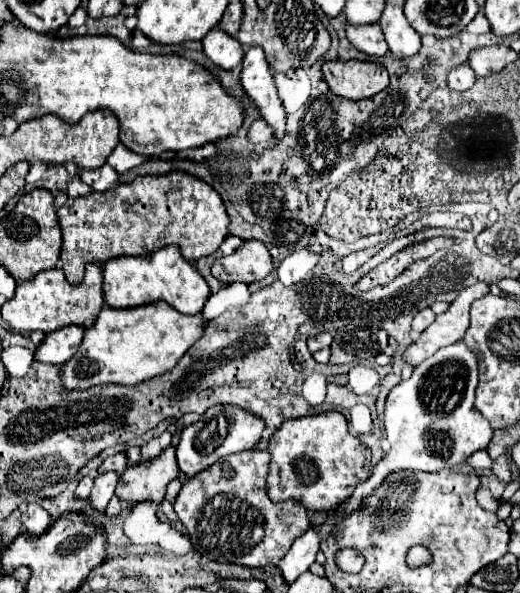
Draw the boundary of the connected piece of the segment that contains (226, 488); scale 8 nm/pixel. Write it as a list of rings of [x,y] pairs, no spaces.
[[[251,449],[249,453],[235,453],[217,461],[213,469],[185,481],[173,507],[185,525],[189,539],[197,553],[219,561],[247,567],[277,565],[291,543],[309,529],[307,511],[294,499],[273,503],[267,495],[267,467],[269,451]]]

